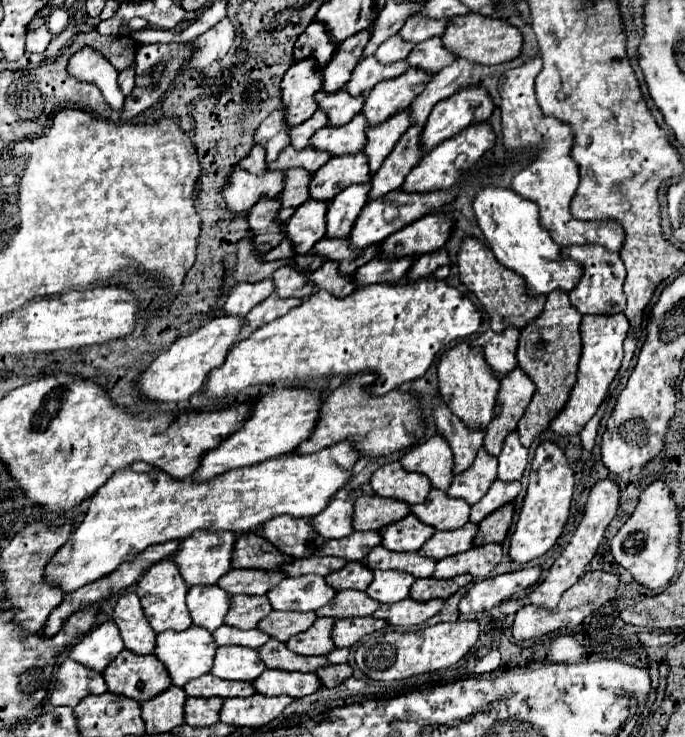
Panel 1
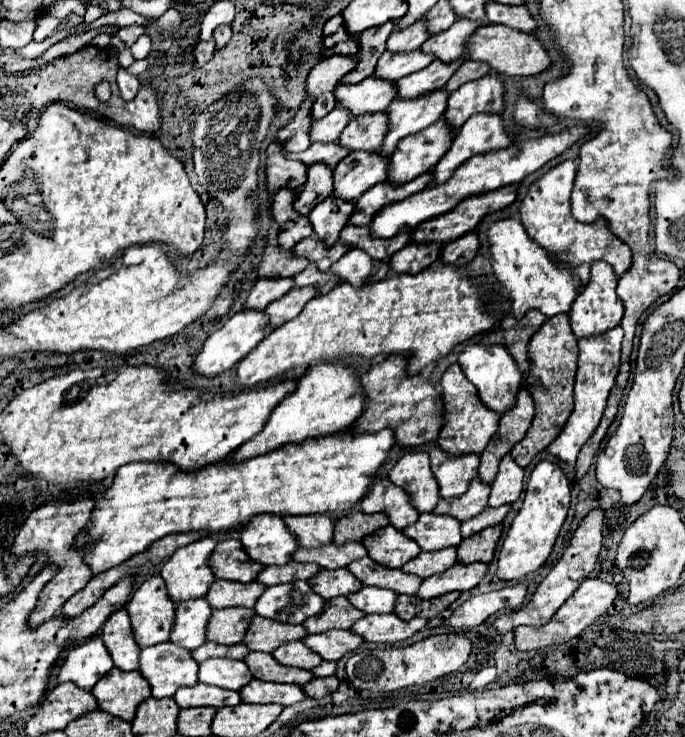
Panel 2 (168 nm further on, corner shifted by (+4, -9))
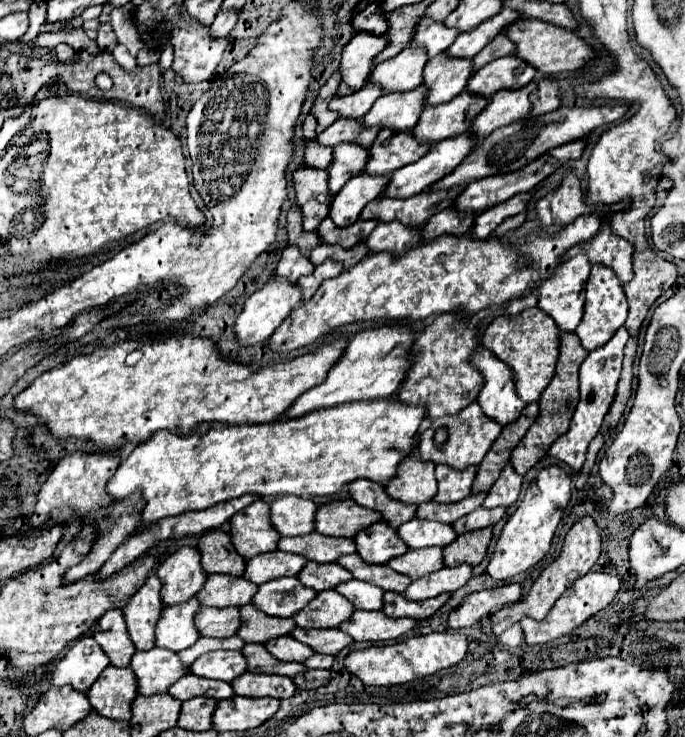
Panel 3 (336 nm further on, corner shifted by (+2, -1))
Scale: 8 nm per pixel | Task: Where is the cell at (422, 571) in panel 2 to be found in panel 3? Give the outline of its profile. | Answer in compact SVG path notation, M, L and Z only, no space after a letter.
M409 549L405 555L395 557L387 565L397 573L409 575L411 579L419 579L445 567L443 549Z

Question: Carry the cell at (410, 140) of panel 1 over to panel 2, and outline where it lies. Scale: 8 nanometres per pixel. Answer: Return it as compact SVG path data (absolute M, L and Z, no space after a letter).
M437 121L421 133L401 139L389 159L389 181L407 183L429 171L449 151L453 135L453 129L449 129L445 121Z

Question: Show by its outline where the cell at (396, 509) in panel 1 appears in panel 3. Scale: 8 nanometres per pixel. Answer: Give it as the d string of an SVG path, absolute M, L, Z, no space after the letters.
M353 499L331 501L319 507L319 517L315 519L315 531L331 537L355 537L361 529L381 521L375 509L365 509Z

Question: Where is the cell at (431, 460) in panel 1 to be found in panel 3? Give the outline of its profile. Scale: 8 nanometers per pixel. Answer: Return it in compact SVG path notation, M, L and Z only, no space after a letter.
M407 455L399 463L397 475L387 481L385 489L393 499L403 503L427 503L437 495L435 465L431 461L419 459L417 455Z

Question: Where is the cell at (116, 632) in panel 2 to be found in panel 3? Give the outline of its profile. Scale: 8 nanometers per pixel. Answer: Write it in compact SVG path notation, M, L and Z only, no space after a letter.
M121 609L107 611L97 621L93 637L101 645L101 649L109 655L111 665L115 667L127 667L131 663L133 653L137 651L133 641L129 639L129 631L125 627L125 617Z

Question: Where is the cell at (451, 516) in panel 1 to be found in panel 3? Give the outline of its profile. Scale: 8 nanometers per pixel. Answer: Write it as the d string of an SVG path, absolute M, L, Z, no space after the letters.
M415 517L407 523L403 523L397 529L397 533L411 549L447 547L449 543L453 543L457 539L457 533L449 523L421 519L421 517Z

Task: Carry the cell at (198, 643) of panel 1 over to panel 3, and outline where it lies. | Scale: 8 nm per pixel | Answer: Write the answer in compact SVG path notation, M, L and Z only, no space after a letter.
M153 647L149 651L135 651L131 669L137 675L137 689L141 695L155 695L167 691L175 681L185 677L189 669L171 649Z

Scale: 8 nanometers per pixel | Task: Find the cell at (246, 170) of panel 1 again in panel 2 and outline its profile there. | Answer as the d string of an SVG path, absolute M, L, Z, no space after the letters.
M271 143L267 149L267 181L269 181L269 191L277 193L279 189L299 189L305 183L305 173L309 165L301 165L301 161L289 161L285 157L285 149L281 143Z

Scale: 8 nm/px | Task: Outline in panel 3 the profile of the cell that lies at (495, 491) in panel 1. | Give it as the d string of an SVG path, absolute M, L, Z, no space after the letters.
M479 507L479 509L475 509L473 513L461 517L459 521L455 521L455 523L453 523L453 529L455 529L459 535L463 535L463 533L469 533L469 531L475 531L475 529L493 527L503 515L505 515L505 507L495 507L495 509Z

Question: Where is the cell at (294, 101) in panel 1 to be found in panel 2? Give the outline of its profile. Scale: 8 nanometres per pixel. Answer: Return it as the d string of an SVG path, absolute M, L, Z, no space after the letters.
M325 57L311 69L307 77L307 91L311 97L315 97L311 111L313 119L321 119L335 109L337 99L333 99L333 89L341 83L341 77L345 77L345 73L351 73L355 65L355 57Z

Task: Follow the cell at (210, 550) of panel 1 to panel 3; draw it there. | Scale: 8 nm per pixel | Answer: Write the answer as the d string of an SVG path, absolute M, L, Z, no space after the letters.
M181 547L173 551L157 569L157 577L163 583L161 597L165 605L175 605L197 595L205 581L207 573L201 567L201 555L195 547Z

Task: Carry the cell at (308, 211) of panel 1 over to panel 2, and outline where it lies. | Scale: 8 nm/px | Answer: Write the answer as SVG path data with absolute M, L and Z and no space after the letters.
M327 197L309 213L309 219L313 223L313 233L325 245L329 247L335 245L341 229L349 221L351 211L353 211L353 201L337 201L337 197Z

